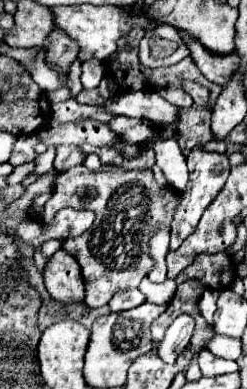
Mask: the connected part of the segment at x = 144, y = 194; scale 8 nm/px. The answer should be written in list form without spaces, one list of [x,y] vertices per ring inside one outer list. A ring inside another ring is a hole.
[[[106,165],[98,171],[90,171],[86,167],[70,167],[56,177],[52,197],[44,205],[44,219],[48,223],[62,207],[92,209],[96,213],[96,221],[90,231],[82,237],[70,237],[64,241],[64,249],[74,255],[82,267],[86,281],[86,307],[104,307],[116,291],[138,287],[154,267],[150,257],[150,239],[154,229],[160,225],[170,227],[178,203],[180,193],[168,185],[158,185],[148,169]]]

